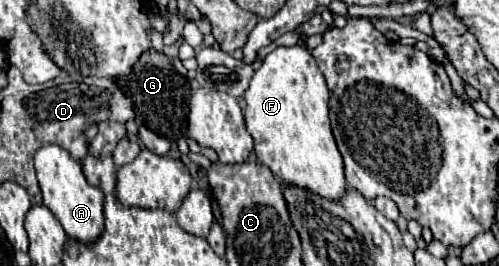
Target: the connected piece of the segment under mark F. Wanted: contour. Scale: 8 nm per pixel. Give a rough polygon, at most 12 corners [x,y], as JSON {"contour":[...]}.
{"contour":[[304,44],[276,46],[244,94],[282,182],[346,192],[328,88]]}

